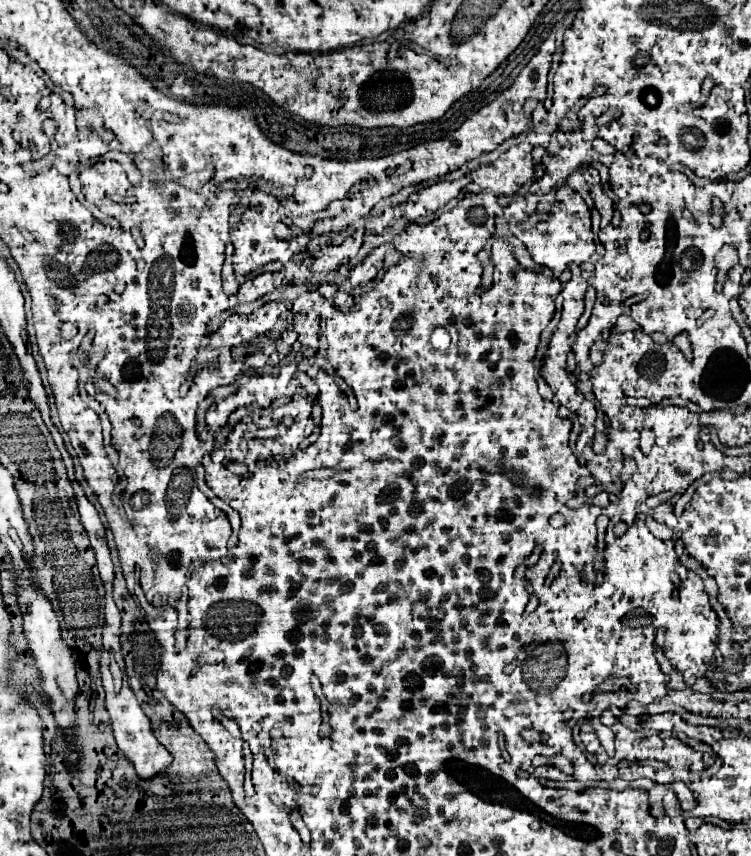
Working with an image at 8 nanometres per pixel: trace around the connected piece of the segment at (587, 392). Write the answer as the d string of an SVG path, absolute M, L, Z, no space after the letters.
M581 373L577 375L579 380L578 382L578 390L581 392L585 398L591 400L591 398L595 398L592 391L592 383L590 381L590 376L587 373Z

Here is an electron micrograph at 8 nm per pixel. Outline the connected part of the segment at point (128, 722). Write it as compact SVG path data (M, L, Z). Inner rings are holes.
M100 668L102 674L102 686L106 692L106 710L110 714L110 722L114 728L114 736L118 742L118 748L122 750L122 754L132 762L138 778L142 780L152 780L160 774L164 774L168 770L168 766L172 764L172 756L170 752L154 738L152 728L150 728L150 720L146 718L146 714L142 712L140 704L136 702L136 696L132 692L132 688L128 686L128 680L124 678L122 682L122 690L116 694L114 692L114 684L112 684L112 674L108 672L108 668Z

